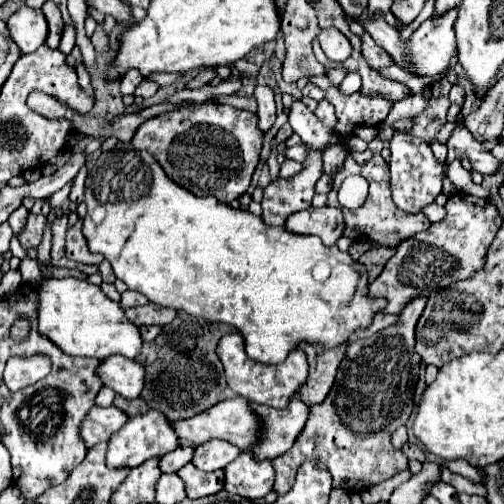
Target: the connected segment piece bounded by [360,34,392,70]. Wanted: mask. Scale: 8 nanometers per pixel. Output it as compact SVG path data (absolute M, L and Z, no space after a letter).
M362 34L360 40L362 40L362 56L372 68L378 70L378 68L384 68L384 66L392 64L392 58L386 52L382 52L382 48L378 48L368 34Z

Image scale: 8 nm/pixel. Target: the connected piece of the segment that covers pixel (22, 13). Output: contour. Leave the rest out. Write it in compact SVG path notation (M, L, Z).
M22 6L18 12L10 16L8 30L12 40L24 54L34 52L38 46L46 42L48 36L48 24L42 16L42 10L34 10L28 6Z

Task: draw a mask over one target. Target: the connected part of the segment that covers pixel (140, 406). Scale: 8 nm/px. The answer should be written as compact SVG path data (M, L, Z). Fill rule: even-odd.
M116 396L116 398L114 398L114 406L116 406L118 410L126 412L128 416L138 416L138 414L144 414L144 412L150 410L148 404L146 404L142 398L126 400L126 398L122 398L122 396Z

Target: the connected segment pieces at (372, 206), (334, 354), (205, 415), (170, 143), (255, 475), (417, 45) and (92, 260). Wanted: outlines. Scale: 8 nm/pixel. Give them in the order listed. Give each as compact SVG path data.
M374 154L362 166L356 164L348 156L346 162L344 162L344 168L332 180L332 190L328 194L328 206L338 206L338 200L336 200L338 188L344 182L344 178L350 176L350 174L360 174L370 184L370 194L368 194L368 198L366 198L366 202L364 202L362 208L358 208L358 210L346 210L346 208L342 208L342 214L344 214L344 220L346 220L344 236L348 236L352 242L376 242L376 244L382 244L382 246L388 246L388 248L396 248L402 240L408 240L410 236L414 236L414 234L430 228L432 222L426 220L426 216L422 216L422 214L406 214L406 212L402 212L402 210L396 208L396 204L392 202L392 196L390 196L390 186L388 186L388 180L390 180L388 164L382 160L380 154Z
M348 342L340 344L340 348L322 348L322 344L302 344L310 366L308 380L298 392L298 396L302 396L302 402L306 402L308 406L322 404L334 384L334 376L346 354L346 346Z
M242 396L230 398L230 400L222 400L222 402L214 404L214 408L208 408L206 412L200 412L198 416L192 416L192 418L186 418L186 420L178 420L178 422L174 420L172 428L174 428L180 444L188 444L188 446L200 446L206 440L220 438L220 440L226 440L226 442L238 446L240 450L250 450L250 446L256 444L258 438L260 438L260 420L250 410L248 400L242 398Z
M200 102L190 104L190 108L180 108L172 112L164 112L160 116L154 116L138 126L132 146L136 150L146 150L154 154L154 158L162 164L164 172L182 188L190 190L196 196L216 196L220 202L232 202L234 198L240 198L252 180L252 174L260 162L260 150L262 150L262 132L258 130L258 118L256 114L250 114L246 110L238 110L232 106L222 106L216 102Z
M240 452L240 456L224 470L224 490L230 494L256 500L272 492L272 486L274 468L270 460L258 462L250 452Z
M456 8L438 18L428 18L408 40L410 52L406 52L406 72L416 76L438 74L448 64L456 50L454 22Z
M78 220L68 232L66 232L66 256L74 262L80 262L80 264L100 264L104 258L98 256L98 254L92 254L88 250L88 244L86 244L86 238L82 234L82 220Z

